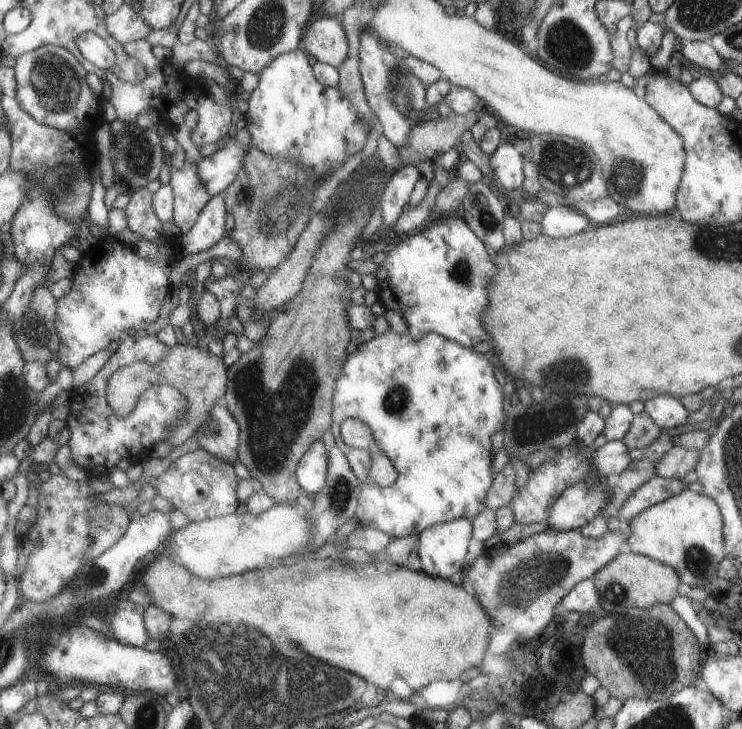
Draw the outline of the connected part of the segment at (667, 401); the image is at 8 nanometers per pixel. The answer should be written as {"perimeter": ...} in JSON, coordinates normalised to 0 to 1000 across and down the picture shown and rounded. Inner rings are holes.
{"perimeter":[[[885,542],[868,553],[868,567],[894,590],[912,587],[926,579],[926,562],[914,546],[902,542]]]}

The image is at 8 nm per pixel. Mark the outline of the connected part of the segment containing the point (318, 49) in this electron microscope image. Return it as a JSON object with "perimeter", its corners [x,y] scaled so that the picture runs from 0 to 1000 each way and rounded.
{"perimeter":[[[454,23],[425,25],[408,49],[407,67],[446,91],[457,93],[470,80],[470,55],[462,32]]]}

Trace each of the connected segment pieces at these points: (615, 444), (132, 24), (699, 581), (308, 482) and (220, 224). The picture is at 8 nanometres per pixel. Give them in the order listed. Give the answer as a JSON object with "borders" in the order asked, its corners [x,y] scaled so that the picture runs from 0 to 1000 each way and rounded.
{"borders":[[[[823,604],[803,615],[799,632],[795,634],[802,654],[818,654],[821,650],[840,647],[852,632],[848,630],[846,619],[837,604]]],[[[174,3],[166,5],[158,18],[144,21],[140,29],[150,49],[167,62],[198,52],[205,43],[204,36]]],[[[920,671],[891,689],[872,694],[844,720],[844,756],[904,778],[912,787],[915,801],[951,808],[964,793],[964,779],[976,765],[973,711],[966,691],[947,676]]],[[[427,604],[402,636],[402,660],[408,674],[430,678],[438,669],[445,642],[443,619],[435,604]]],[[[302,266],[286,269],[268,295],[263,310],[244,326],[249,346],[268,348],[274,343],[282,343],[284,337],[290,337],[305,321],[306,294],[309,294],[309,288]]]]}

